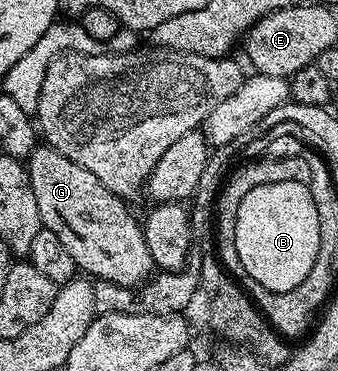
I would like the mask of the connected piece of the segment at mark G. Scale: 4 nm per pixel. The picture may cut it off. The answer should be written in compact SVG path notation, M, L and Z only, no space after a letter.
M47 144L37 145L28 155L26 165L41 227L62 240L70 256L74 256L74 264L85 275L93 274L88 276L101 282L135 287L153 273L143 225L128 211L129 203L110 192L94 172L86 172L82 164L74 164L74 160Z

